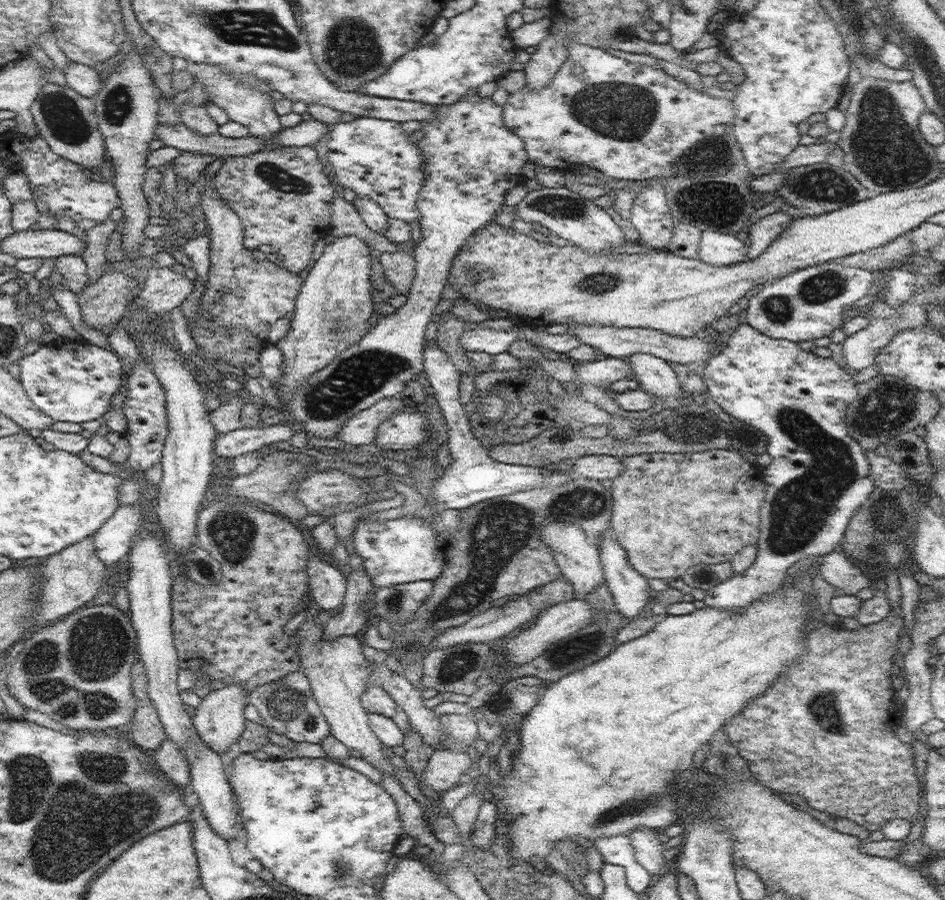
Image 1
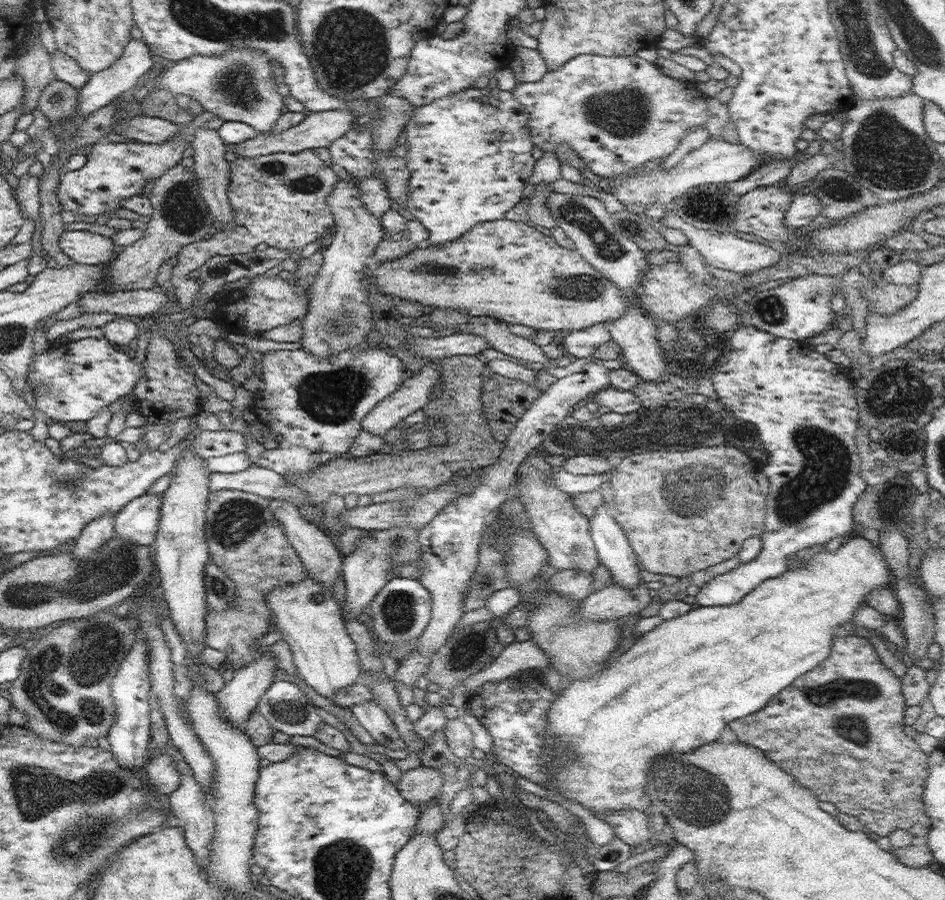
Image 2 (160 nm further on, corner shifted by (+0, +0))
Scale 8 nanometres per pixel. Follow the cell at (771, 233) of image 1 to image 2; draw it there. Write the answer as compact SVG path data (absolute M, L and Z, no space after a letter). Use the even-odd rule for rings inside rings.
M812 192L795 194L791 207L785 216L785 223L790 228L806 230L813 227L814 218L820 216L822 205L820 199Z

